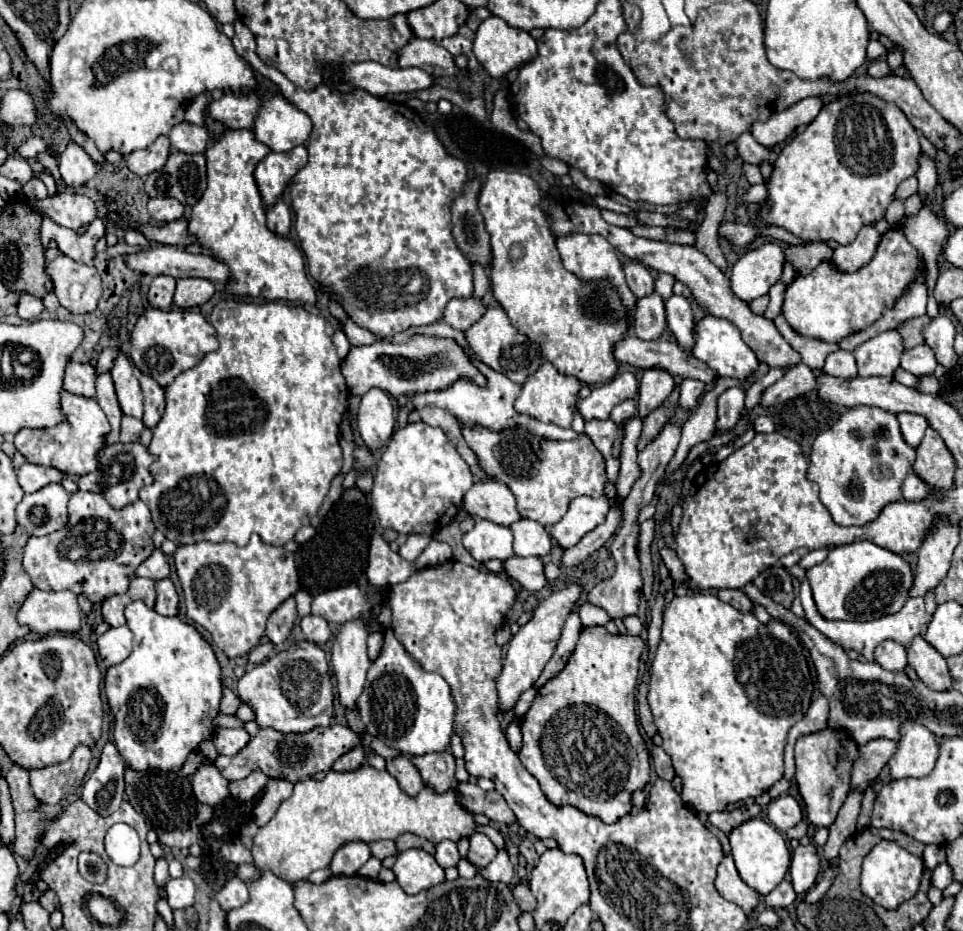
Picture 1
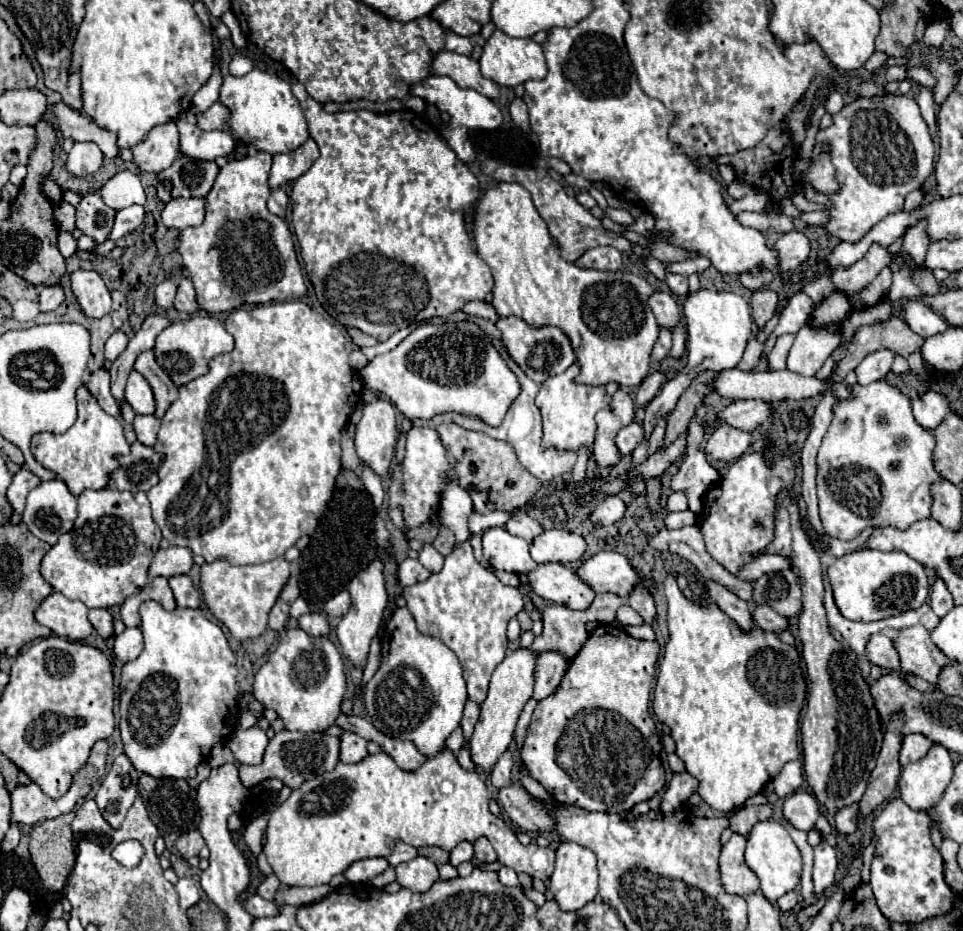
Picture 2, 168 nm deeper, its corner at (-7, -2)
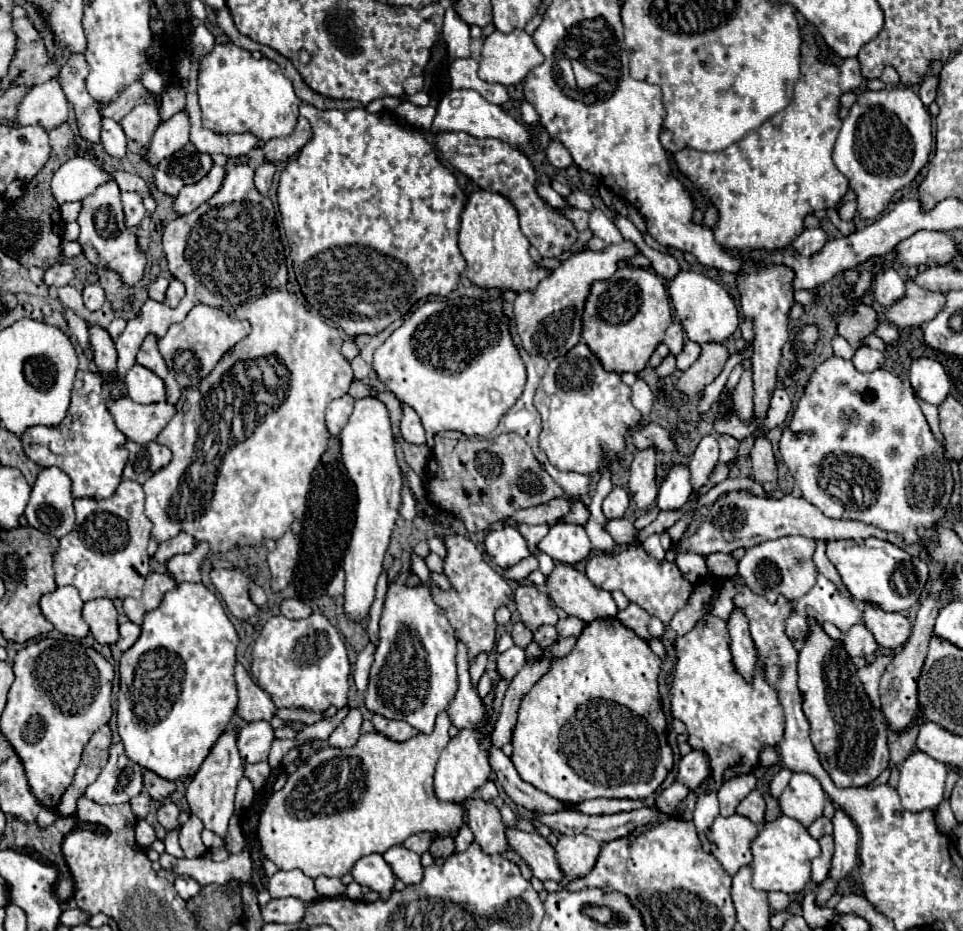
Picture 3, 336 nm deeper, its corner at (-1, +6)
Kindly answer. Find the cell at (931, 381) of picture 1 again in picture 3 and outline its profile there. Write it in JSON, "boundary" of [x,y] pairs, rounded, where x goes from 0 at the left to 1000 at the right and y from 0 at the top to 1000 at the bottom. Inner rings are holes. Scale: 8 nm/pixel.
{"boundary":[[[921,344],[913,346],[913,350],[909,352],[907,359],[911,359],[911,361],[913,361],[917,367],[921,367],[921,369],[929,369],[929,367],[934,365],[934,354],[931,354],[927,348],[923,348]]]}

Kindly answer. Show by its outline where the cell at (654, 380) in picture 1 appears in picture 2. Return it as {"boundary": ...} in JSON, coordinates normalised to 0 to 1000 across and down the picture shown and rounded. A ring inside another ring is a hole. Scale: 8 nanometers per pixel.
{"boundary":[[[682,451],[680,460],[678,460],[678,466],[674,470],[674,488],[680,488],[686,481],[688,466],[691,466],[691,451]]]}

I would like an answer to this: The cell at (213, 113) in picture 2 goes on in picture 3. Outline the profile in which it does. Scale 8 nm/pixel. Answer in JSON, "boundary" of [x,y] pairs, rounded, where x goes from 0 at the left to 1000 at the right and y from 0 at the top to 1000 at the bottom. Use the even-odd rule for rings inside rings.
{"boundary":[[[192,118],[182,122],[178,129],[169,131],[161,140],[159,150],[157,150],[148,172],[155,178],[163,178],[167,172],[175,170],[180,163],[184,163],[192,157],[192,155],[188,155],[188,150],[196,150],[196,127],[194,127]]]}

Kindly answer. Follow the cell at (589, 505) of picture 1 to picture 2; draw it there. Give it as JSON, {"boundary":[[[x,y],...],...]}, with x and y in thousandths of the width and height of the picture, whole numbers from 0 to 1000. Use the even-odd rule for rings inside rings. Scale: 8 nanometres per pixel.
{"boundary":[[[630,533],[618,541],[618,546],[612,552],[612,559],[616,563],[634,565],[649,552],[649,539],[643,533]]]}

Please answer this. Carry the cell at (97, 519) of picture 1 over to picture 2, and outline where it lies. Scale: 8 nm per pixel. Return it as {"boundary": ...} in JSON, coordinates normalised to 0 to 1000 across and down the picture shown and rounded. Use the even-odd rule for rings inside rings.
{"boundary":[[[115,522],[107,526],[84,528],[80,537],[97,537],[97,541],[82,541],[78,574],[70,571],[59,580],[57,586],[53,586],[53,591],[43,602],[43,619],[57,636],[63,636],[72,644],[84,644],[90,653],[115,653],[128,649],[130,642],[142,638],[146,632],[153,629],[153,610],[161,593],[165,591],[165,582],[167,582],[165,565],[157,556],[155,537],[151,528],[142,528],[142,531],[124,528],[121,524]]]}

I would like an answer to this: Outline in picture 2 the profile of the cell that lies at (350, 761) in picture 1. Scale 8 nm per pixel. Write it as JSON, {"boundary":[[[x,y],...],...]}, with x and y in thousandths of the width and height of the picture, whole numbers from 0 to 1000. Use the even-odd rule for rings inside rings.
{"boundary":[[[356,786],[354,788],[354,818],[360,821],[371,821],[381,812],[381,795],[375,793],[373,788],[367,786]]]}

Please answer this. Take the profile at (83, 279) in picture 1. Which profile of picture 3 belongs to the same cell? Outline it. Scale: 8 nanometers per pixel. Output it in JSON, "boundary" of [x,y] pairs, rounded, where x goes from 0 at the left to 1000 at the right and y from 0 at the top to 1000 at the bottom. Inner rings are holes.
{"boundary":[[[103,305],[88,307],[86,309],[86,322],[88,322],[88,331],[94,333],[94,335],[99,335],[99,333],[103,333],[107,329],[109,314],[107,314],[107,309]]]}

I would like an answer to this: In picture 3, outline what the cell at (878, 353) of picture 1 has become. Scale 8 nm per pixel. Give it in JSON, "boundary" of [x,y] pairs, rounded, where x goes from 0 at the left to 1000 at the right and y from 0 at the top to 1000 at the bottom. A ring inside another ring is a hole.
{"boundary":[[[900,372],[890,374],[890,376],[888,376],[888,382],[886,382],[886,393],[888,393],[892,400],[907,400],[907,397],[915,395],[917,389],[919,389],[917,378],[907,376],[907,374],[900,374]]]}

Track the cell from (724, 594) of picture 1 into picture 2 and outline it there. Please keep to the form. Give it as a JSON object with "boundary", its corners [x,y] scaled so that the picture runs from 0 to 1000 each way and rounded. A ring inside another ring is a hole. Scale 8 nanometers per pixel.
{"boundary":[[[794,649],[782,653],[782,668],[784,668],[784,672],[788,672],[796,679],[805,679],[805,681],[811,681],[815,675],[819,675],[817,664],[809,662],[803,653],[796,653]]]}

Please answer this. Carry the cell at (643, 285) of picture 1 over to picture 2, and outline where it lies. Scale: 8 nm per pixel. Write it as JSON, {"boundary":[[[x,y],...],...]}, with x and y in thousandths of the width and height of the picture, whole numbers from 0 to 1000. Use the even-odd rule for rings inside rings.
{"boundary":[[[680,311],[674,320],[674,329],[682,342],[682,348],[686,348],[686,350],[699,352],[703,348],[703,344],[707,342],[707,333],[705,333],[701,320],[697,318],[697,314]]]}

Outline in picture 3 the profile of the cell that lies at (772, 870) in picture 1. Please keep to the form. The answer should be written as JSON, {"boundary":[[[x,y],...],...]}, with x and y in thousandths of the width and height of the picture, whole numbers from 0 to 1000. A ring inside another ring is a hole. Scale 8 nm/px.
{"boundary":[[[811,876],[794,885],[784,900],[782,909],[782,954],[786,956],[809,956],[815,960],[830,960],[842,947],[842,924],[853,917],[850,904],[838,894],[838,889],[817,876]]]}

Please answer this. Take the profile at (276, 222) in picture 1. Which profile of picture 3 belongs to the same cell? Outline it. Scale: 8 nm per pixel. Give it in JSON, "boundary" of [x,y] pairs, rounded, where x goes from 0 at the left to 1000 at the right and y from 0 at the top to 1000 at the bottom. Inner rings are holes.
{"boundary":[[[273,172],[273,174],[265,180],[265,202],[267,202],[271,208],[275,208],[275,211],[277,211],[277,206],[279,206],[283,187],[286,187],[286,176],[279,174],[279,172]]]}

